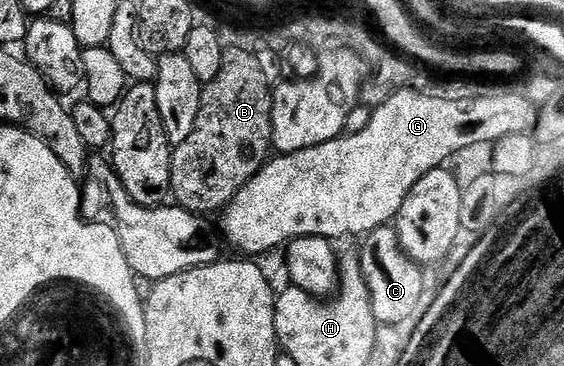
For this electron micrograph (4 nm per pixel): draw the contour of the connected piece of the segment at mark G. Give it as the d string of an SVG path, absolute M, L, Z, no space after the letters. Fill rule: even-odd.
M507 88L500 89L500 92L497 96L484 96L482 100L441 100L439 96L429 96L428 94L423 94L420 90L402 90L401 92L397 92L396 94L390 95L387 101L380 102L378 106L374 107L373 113L371 115L371 119L369 120L369 128L365 128L361 132L357 132L356 134L344 133L342 136L334 138L333 140L329 140L325 144L321 144L320 146L313 148L305 148L303 151L293 152L292 154L284 154L280 153L278 156L272 157L270 160L266 162L261 168L261 172L257 172L257 176L253 176L253 180L249 180L249 184L245 184L245 188L241 188L241 192L237 192L237 196L234 198L231 203L227 205L227 207L222 211L221 217L223 217L223 226L221 225L221 234L224 239L227 238L232 242L233 245L236 246L239 250L244 250L244 255L247 256L259 256L255 254L267 254L270 250L275 250L278 248L286 247L288 242L292 242L295 238L304 238L305 236L321 236L322 238L329 238L332 240L340 240L339 238L347 238L350 234L360 234L360 236L366 236L371 233L372 230L376 230L379 226L388 225L394 219L395 215L398 214L399 209L401 208L401 204L405 204L405 196L409 196L409 192L413 188L413 184L417 184L417 180L421 180L421 176L425 176L425 172L429 172L430 170L438 170L444 164L447 164L447 161L450 160L454 154L459 154L462 150L471 150L474 146L483 146L486 144L494 144L499 142L503 137L513 136L514 134L526 134L528 132L534 131L536 129L536 121L537 121L537 106L527 99L526 95L523 92L517 92L514 94L513 91L507 90Z

